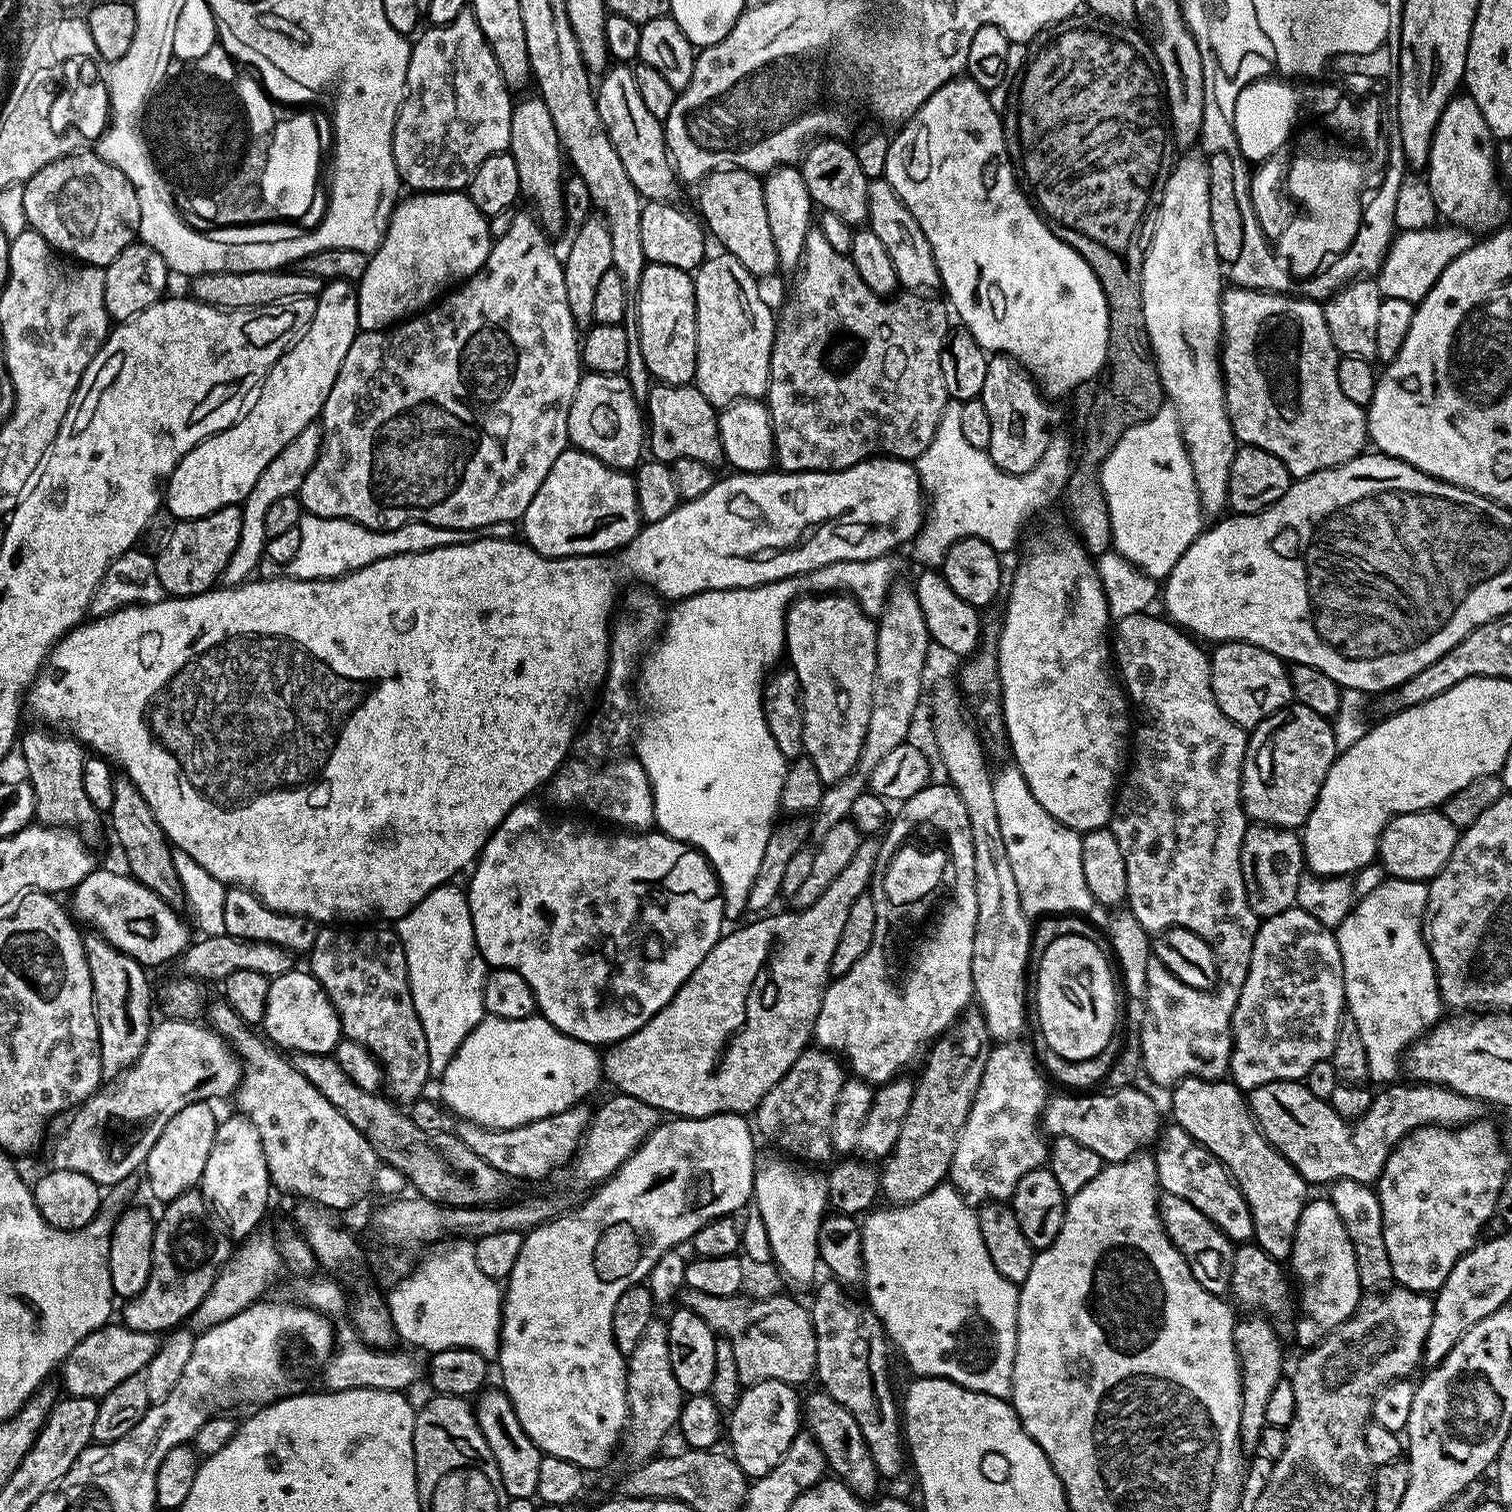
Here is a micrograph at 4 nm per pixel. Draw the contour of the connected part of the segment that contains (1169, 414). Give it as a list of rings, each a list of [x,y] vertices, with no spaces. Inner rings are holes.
[[[1165,402],[1154,418],[1126,430],[1098,471],[1108,503],[1112,548],[1157,582],[1163,581],[1206,524],[1175,408]]]

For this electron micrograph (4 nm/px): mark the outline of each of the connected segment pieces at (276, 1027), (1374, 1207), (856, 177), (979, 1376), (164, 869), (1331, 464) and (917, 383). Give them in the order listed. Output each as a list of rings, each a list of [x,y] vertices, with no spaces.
[[[293,970],[271,977],[270,994],[266,994],[262,1032],[277,1049],[287,1050],[289,1053],[309,1052],[323,1056],[335,1053],[338,1042],[342,1039],[338,1014],[326,990],[308,970]]]
[[[1338,1180],[1330,1188],[1330,1199],[1334,1210],[1338,1210],[1338,1218],[1342,1218],[1342,1226],[1346,1226],[1346,1234],[1354,1246],[1354,1262],[1358,1262],[1360,1286],[1365,1293],[1375,1294],[1393,1287],[1390,1254],[1386,1254],[1386,1238],[1382,1238],[1382,1206],[1380,1197],[1369,1185],[1359,1184],[1353,1180]]]
[[[835,137],[816,138],[803,149],[798,161],[798,167],[802,174],[802,182],[806,182],[806,190],[810,194],[813,205],[817,209],[825,210],[837,214],[844,222],[853,228],[863,225],[869,214],[869,178],[862,170],[861,163],[858,162],[855,149],[849,144],[846,145]]]
[[[945,1182],[940,1184],[934,1190],[930,1190],[930,1194],[926,1194],[920,1200],[916,1200],[913,1204],[907,1206],[888,1206],[884,1208],[877,1207],[875,1210],[869,1211],[867,1215],[863,1217],[862,1227],[860,1229],[860,1242],[862,1258],[864,1259],[864,1283],[862,1285],[863,1291],[866,1290],[872,1295],[872,1301],[870,1301],[870,1307],[872,1313],[877,1316],[884,1325],[884,1335],[888,1337],[889,1341],[894,1345],[898,1351],[904,1355],[904,1360],[913,1368],[917,1377],[921,1376],[937,1376],[943,1380],[952,1380],[956,1384],[962,1385],[963,1388],[969,1388],[975,1392],[981,1392],[982,1394],[990,1394],[991,1396],[997,1396],[1000,1400],[1008,1400],[1012,1395],[1012,1375],[1014,1374],[1014,1354],[1016,1353],[1016,1319],[1018,1318],[1018,1302],[1020,1301],[1020,1289],[1017,1285],[1012,1284],[1006,1278],[1002,1278],[1002,1274],[998,1274],[998,1269],[994,1267],[994,1262],[990,1262],[990,1250],[986,1250],[986,1242],[982,1242],[982,1230],[978,1226],[978,1218],[976,1217],[977,1209],[973,1207],[969,1201],[964,1199],[964,1195],[954,1187],[951,1182]]]
[[[123,774],[114,779],[110,819],[112,832],[120,843],[120,852],[128,863],[127,871],[135,880],[142,882],[142,886],[154,890],[154,894],[158,894],[158,898],[165,900],[171,908],[179,909],[185,903],[185,898],[182,882],[178,882],[178,872],[174,870],[173,849],[164,837],[162,826],[158,826],[150,806],[146,806],[146,800],[142,794],[138,794],[138,786],[134,786],[134,782],[130,782],[130,778]]]
[[[1239,286],[1229,289],[1220,297],[1224,323],[1220,366],[1226,410],[1237,441],[1249,448],[1261,448],[1274,454],[1294,478],[1337,468],[1361,455],[1369,443],[1368,418],[1365,409],[1350,402],[1338,386],[1340,356],[1330,338],[1330,326],[1326,326],[1323,307],[1299,294],[1283,296],[1277,290]]]
[[[818,226],[808,229],[804,242],[804,253],[800,259],[800,267],[795,273],[796,285],[792,288],[792,304],[784,308],[783,316],[777,319],[776,331],[772,337],[772,353],[768,359],[768,394],[766,403],[772,437],[776,447],[775,463],[785,472],[837,472],[846,470],[863,460],[871,460],[874,456],[895,456],[898,460],[915,462],[930,446],[935,431],[938,430],[939,420],[943,416],[943,408],[949,402],[946,381],[942,378],[942,342],[950,327],[950,308],[943,299],[928,300],[919,292],[901,291],[891,298],[874,294],[866,282],[854,270],[854,262],[850,257],[838,254],[829,240],[822,235]]]

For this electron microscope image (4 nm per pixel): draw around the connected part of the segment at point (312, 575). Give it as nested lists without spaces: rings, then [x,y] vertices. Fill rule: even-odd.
[[[304,514],[301,515],[298,527],[302,534],[298,554],[294,554],[294,558],[290,558],[290,562],[282,568],[283,575],[289,580],[333,580],[336,576],[344,576],[347,572],[353,572],[362,566],[370,566],[370,562],[378,562],[382,558],[398,554],[423,552],[434,544],[434,540],[427,536],[429,533],[424,530],[418,531],[415,524],[403,524],[379,532],[349,520]]]

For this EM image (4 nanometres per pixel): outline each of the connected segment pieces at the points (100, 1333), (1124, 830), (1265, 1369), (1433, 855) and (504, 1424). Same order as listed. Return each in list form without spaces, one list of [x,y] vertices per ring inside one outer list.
[[[109,1322],[104,1327],[86,1334],[74,1350],[64,1359],[58,1369],[59,1383],[64,1383],[63,1391],[69,1396],[78,1398],[99,1398],[110,1394],[118,1382],[126,1382],[126,1378],[139,1376],[144,1368],[158,1354],[162,1340],[157,1333],[130,1330],[120,1322]]]
[[[1147,611],[1140,612],[1130,617],[1117,619],[1114,624],[1114,664],[1118,669],[1119,679],[1126,689],[1126,695],[1134,705],[1136,723],[1134,751],[1130,756],[1130,767],[1119,785],[1118,795],[1112,805],[1110,821],[1112,833],[1114,838],[1118,838],[1118,847],[1122,849],[1122,858],[1126,862],[1126,886],[1128,887],[1126,904],[1134,916],[1137,914],[1170,914],[1170,920],[1176,920],[1176,918],[1182,920],[1184,928],[1202,937],[1214,950],[1214,954],[1220,952],[1220,944],[1236,944],[1236,940],[1244,940],[1244,948],[1253,948],[1253,940],[1260,925],[1260,918],[1250,908],[1240,869],[1242,838],[1250,826],[1248,815],[1242,806],[1242,790],[1240,789],[1249,733],[1239,728],[1230,718],[1226,718],[1226,714],[1222,714],[1222,710],[1217,706],[1210,683],[1209,653],[1203,652],[1199,648],[1201,645],[1187,631],[1177,628],[1167,619],[1159,620],[1158,617],[1150,615]]]
[[[1248,1314],[1243,1318],[1237,1319],[1234,1326],[1234,1346],[1238,1354],[1240,1363],[1240,1377],[1242,1378],[1242,1418],[1240,1419],[1240,1447],[1245,1453],[1252,1454],[1259,1449],[1260,1436],[1264,1429],[1268,1427],[1266,1422],[1266,1406],[1270,1399],[1270,1393],[1273,1392],[1274,1386],[1285,1375],[1284,1372],[1284,1344],[1279,1332],[1276,1331],[1276,1325],[1271,1319],[1264,1314]]]
[[[1429,810],[1426,812],[1407,812],[1401,816],[1396,816],[1385,826],[1380,835],[1380,846],[1378,849],[1379,863],[1383,864],[1384,871],[1389,877],[1397,880],[1423,880],[1431,881],[1446,866],[1450,854],[1454,850],[1458,839],[1458,829],[1450,818],[1444,816],[1443,811]]]
[[[502,1390],[488,1391],[479,1393],[474,1411],[478,1426],[490,1446],[490,1454],[494,1454],[494,1462],[502,1474],[502,1486],[513,1500],[532,1500],[538,1486],[538,1462],[542,1455],[541,1450],[528,1437],[526,1430],[522,1430],[522,1422],[518,1422],[518,1414],[507,1394]]]

